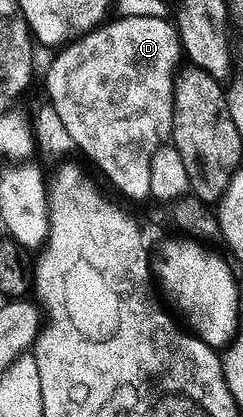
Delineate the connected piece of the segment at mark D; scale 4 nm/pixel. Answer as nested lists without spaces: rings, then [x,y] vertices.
[[[118,17],[116,19],[115,23],[113,21],[107,22],[97,31],[83,35],[86,43],[80,42],[77,38],[65,49],[59,50],[55,54],[58,56],[51,61],[50,68],[46,71],[46,91],[50,94],[49,106],[54,107],[60,121],[64,121],[64,129],[68,129],[75,148],[79,152],[83,151],[110,178],[111,185],[120,194],[127,195],[130,199],[144,199],[146,201],[150,199],[150,190],[152,189],[152,159],[174,134],[174,84],[178,81],[180,68],[184,63],[182,37],[178,34],[177,26],[169,19],[157,19],[156,17]]]

